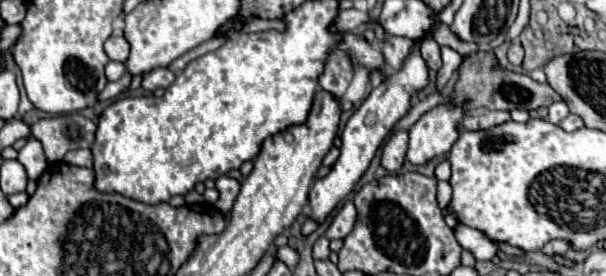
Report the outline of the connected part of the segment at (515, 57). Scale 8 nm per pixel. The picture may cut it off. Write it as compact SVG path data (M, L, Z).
M514 40L512 46L508 48L508 60L510 60L512 64L522 64L522 60L524 60L524 48L520 46L518 40Z

